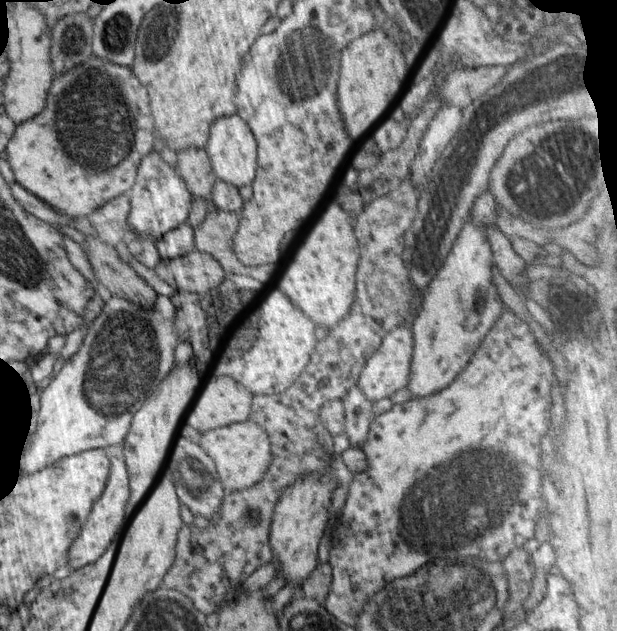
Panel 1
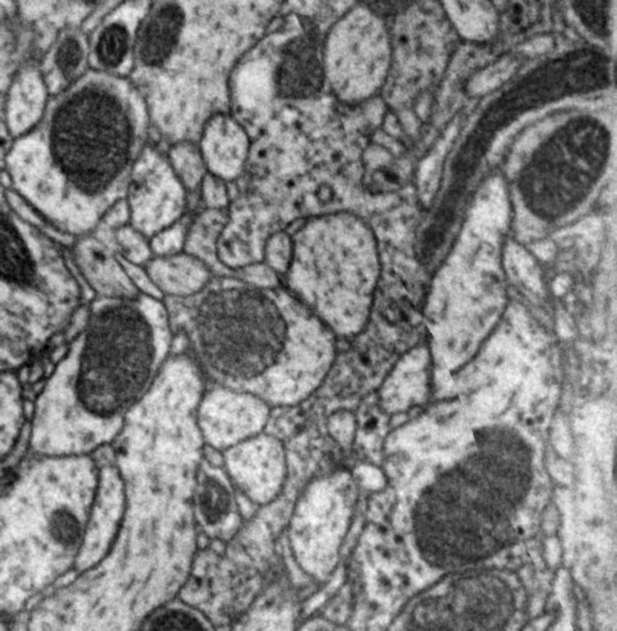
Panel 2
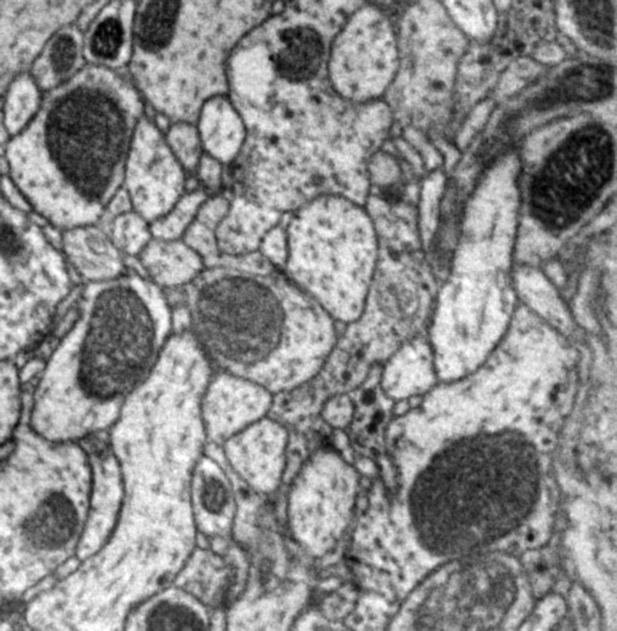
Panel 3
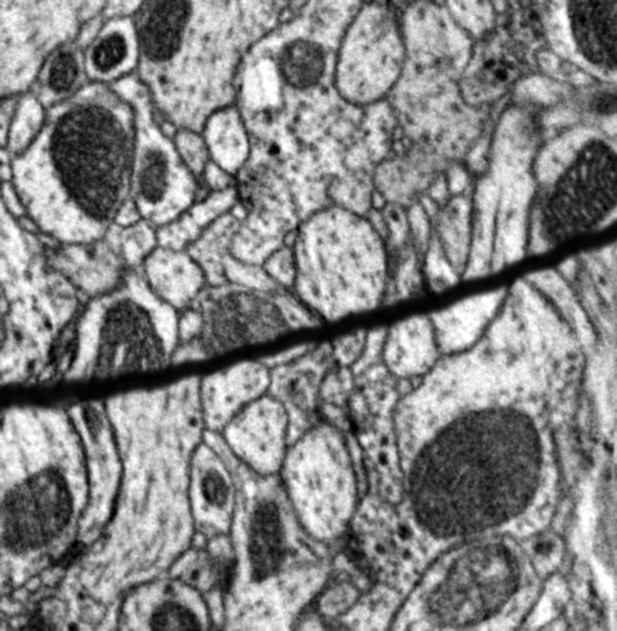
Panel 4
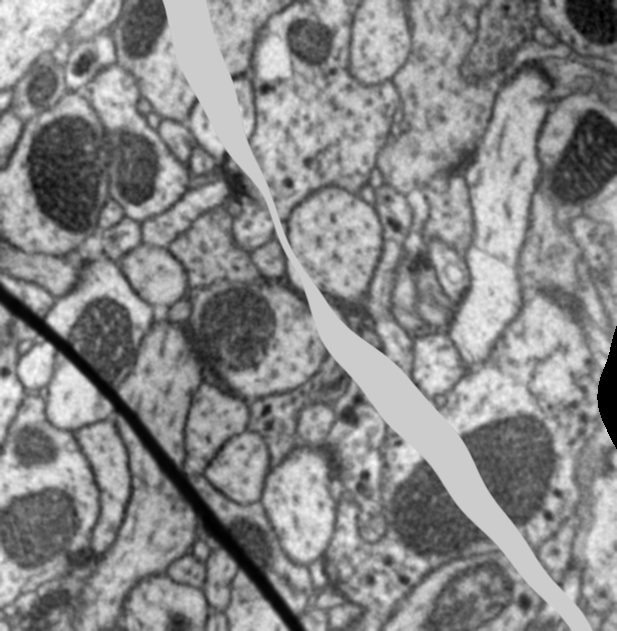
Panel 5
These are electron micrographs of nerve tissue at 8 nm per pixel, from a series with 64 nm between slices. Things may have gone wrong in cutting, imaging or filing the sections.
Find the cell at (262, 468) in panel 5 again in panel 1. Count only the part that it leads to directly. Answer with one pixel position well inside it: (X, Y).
(242, 454)

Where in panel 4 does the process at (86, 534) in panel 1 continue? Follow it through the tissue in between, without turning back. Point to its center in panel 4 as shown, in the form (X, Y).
(104, 466)

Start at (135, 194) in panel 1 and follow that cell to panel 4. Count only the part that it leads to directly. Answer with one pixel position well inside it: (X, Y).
(163, 189)

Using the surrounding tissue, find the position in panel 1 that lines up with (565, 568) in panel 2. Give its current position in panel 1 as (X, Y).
(564, 576)

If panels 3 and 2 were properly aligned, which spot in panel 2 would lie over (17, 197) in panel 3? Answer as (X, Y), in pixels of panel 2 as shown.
(22, 208)

